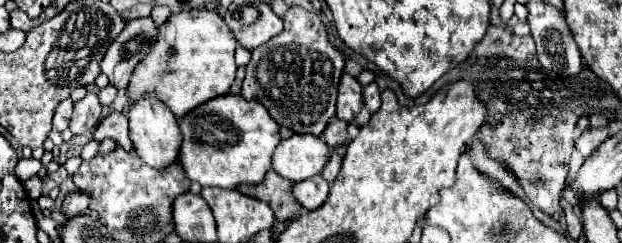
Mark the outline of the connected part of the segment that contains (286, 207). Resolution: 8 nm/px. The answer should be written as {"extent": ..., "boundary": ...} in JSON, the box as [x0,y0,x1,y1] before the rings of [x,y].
{"extent":[236,170,302,222],"boundary":[[[270,170],[260,184],[242,184],[236,190],[270,204],[278,222],[288,222],[302,210],[292,194],[292,182],[278,176],[274,170]]]}

